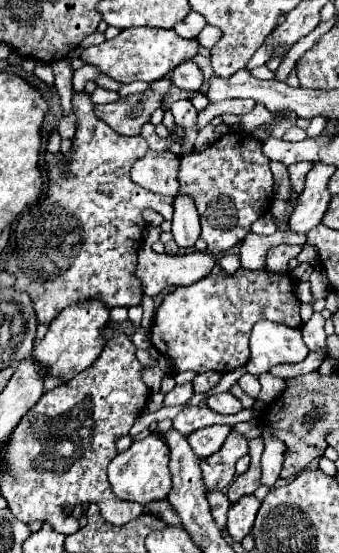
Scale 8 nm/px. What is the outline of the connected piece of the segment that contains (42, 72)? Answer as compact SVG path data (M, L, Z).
M36 63L34 75L36 75L38 79L42 79L44 83L48 83L48 85L52 85L52 81L54 81L54 73L52 73L52 69L50 69L48 63Z

